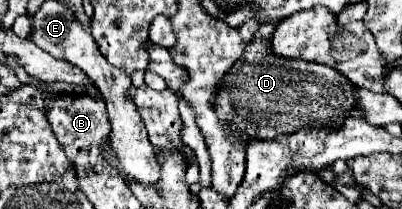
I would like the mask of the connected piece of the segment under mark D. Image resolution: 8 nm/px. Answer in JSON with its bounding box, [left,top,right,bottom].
[212,37,356,143]

